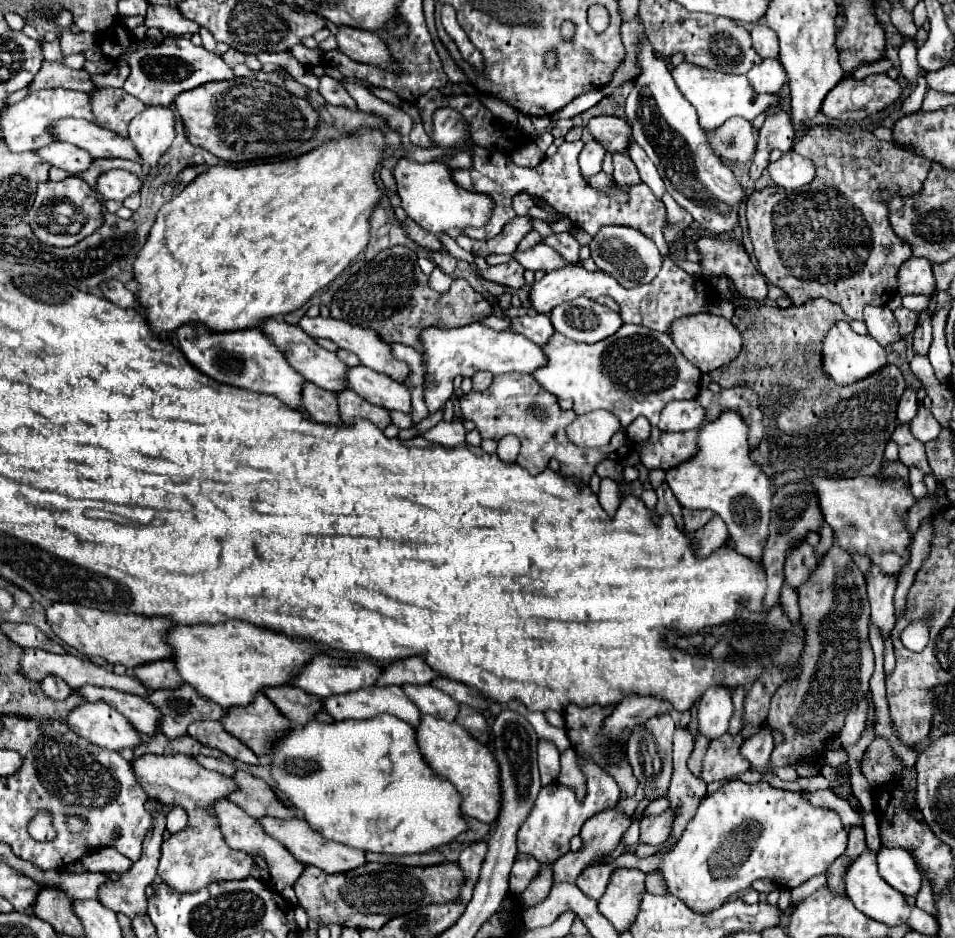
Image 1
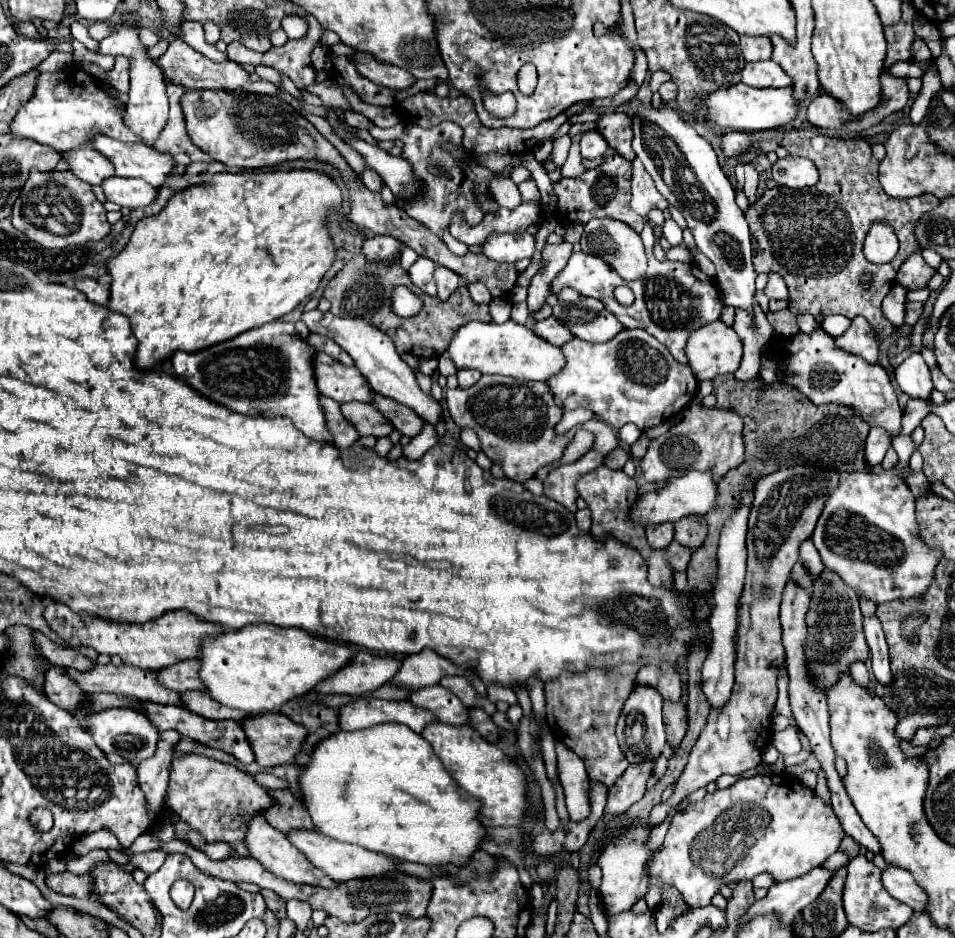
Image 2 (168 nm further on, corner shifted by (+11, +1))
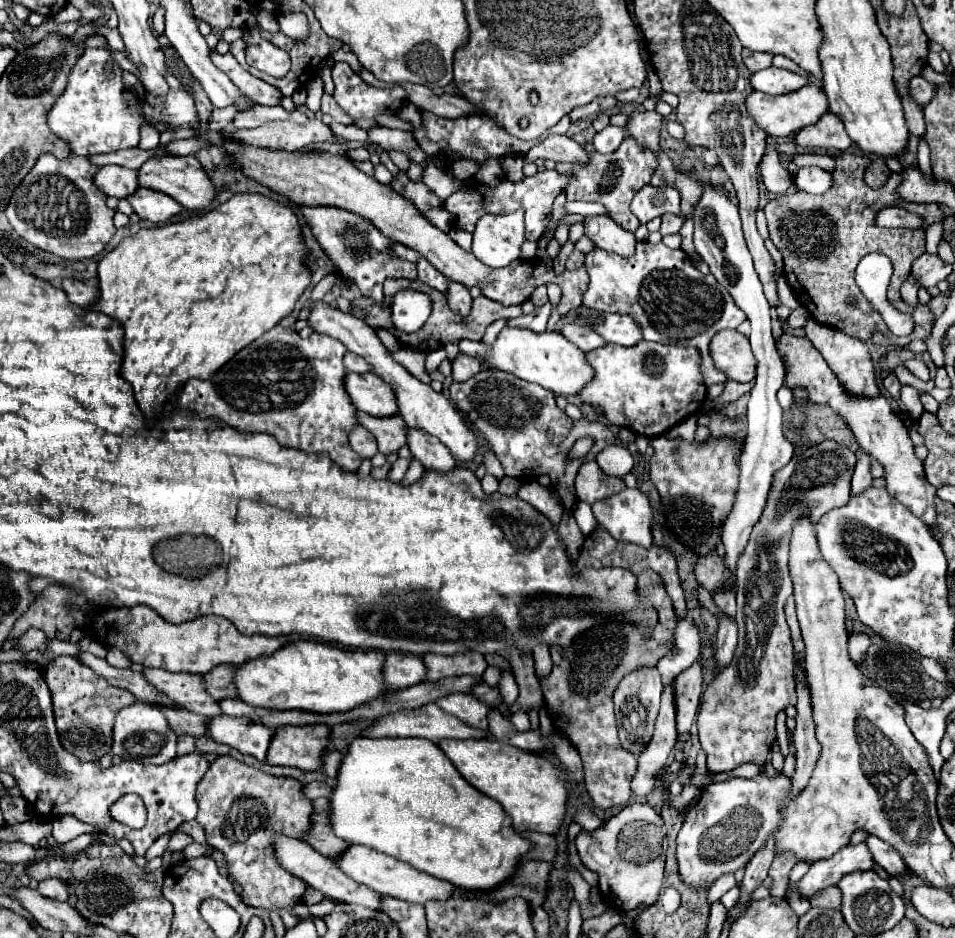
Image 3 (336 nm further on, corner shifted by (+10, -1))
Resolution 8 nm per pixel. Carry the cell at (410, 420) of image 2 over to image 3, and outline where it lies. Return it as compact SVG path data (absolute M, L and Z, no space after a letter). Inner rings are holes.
M407 429L407 447L411 449L411 455L425 465L425 469L449 471L457 465L449 449L433 435L425 435L425 431Z

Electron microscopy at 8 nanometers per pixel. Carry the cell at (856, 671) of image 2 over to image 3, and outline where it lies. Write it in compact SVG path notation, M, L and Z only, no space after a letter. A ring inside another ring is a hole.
M851 633L849 635L849 657L855 665L859 665L865 659L867 647L869 647L869 637L861 635L861 633Z

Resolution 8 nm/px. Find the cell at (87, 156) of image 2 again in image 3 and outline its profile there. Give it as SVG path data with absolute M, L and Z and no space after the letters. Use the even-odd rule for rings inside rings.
M103 165L95 173L95 185L109 197L125 199L137 189L137 171L119 165Z

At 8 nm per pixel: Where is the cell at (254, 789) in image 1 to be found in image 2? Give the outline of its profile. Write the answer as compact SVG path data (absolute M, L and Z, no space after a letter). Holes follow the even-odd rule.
M270 791L270 793L278 801L278 805L270 807L264 813L266 821L272 827L276 827L282 833L290 833L290 831L298 831L298 829L304 829L304 831L316 829L302 799L294 797L290 791Z

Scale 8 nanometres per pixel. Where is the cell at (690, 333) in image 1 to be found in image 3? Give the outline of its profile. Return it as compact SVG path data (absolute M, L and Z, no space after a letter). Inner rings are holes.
M735 329L719 331L709 343L709 355L711 355L715 367L727 375L727 379L733 379L739 383L749 383L755 379L755 357L751 353L749 339L745 335L741 335L739 331L735 331Z

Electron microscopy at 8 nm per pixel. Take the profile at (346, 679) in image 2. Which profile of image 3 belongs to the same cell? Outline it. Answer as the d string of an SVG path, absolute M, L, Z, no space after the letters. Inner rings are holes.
M387 653L383 665L383 679L389 689L403 689L425 679L425 663L421 657Z

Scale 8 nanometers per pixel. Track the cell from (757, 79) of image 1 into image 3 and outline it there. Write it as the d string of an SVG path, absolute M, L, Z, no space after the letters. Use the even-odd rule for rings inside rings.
M773 65L751 75L751 87L757 91L763 91L767 95L791 93L791 91L801 89L807 83L809 83L807 77L801 77L801 75L785 71L785 69L777 69Z

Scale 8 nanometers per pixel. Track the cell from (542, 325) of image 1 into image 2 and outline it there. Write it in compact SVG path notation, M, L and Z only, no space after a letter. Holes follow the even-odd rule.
M548 317L544 321L536 321L534 331L540 337L544 337L546 341L550 341L552 345L558 345L558 347L562 347L564 343L568 343L570 339L574 339L574 335L556 317Z

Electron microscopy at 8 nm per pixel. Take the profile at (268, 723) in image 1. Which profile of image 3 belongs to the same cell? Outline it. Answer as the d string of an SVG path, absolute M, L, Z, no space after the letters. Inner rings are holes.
M327 725L277 727L265 761L269 765L317 771L321 769L321 755L329 745L329 733L331 729Z

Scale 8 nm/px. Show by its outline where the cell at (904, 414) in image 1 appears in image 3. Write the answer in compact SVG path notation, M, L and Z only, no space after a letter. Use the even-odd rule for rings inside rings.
M865 451L859 453L857 465L855 465L855 473L853 473L853 485L851 485L851 493L857 495L863 489L867 489L871 485L873 477L871 477L871 455L867 455Z

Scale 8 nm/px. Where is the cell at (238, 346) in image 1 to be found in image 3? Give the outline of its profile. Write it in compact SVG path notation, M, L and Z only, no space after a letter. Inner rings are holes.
M277 325L239 351L211 379L189 379L177 407L191 409L201 417L217 417L239 431L271 433L285 447L329 451L339 467L355 471L361 457L349 447L347 435L357 425L357 409L343 389L341 359L345 351L345 345L333 337L313 333L309 339L301 339L295 329Z

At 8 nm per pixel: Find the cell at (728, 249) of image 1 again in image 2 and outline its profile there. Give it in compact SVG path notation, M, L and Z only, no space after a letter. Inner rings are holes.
M684 243L678 245L678 247L670 247L666 251L666 259L674 259L674 261L682 261L682 263L692 263L690 251L688 251L688 247Z

